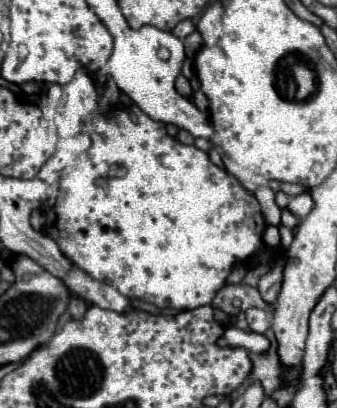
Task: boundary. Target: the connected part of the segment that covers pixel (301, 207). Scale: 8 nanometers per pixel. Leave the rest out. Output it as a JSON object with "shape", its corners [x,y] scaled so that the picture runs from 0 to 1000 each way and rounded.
{"shape":[[[884,475],[872,485],[861,485],[855,505],[849,505],[878,534],[902,534],[926,510],[932,510],[932,495],[920,485],[920,475]]]}

